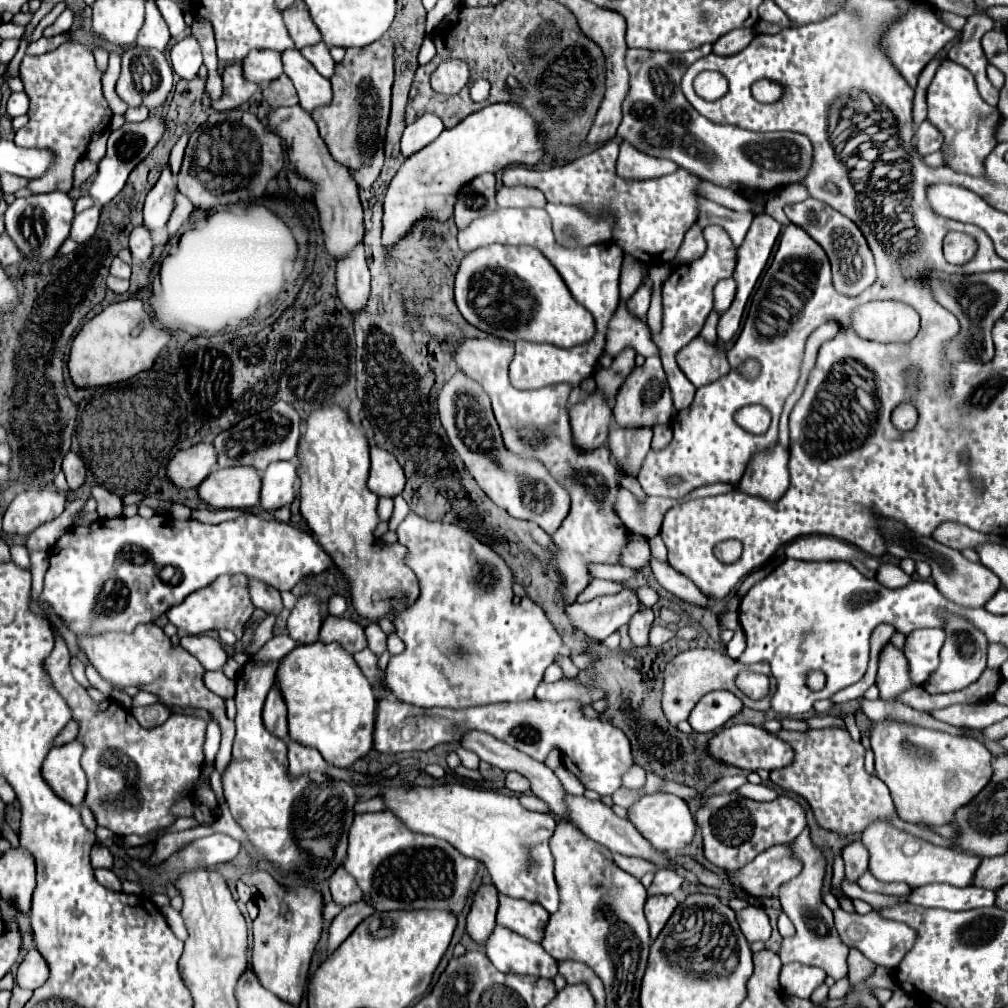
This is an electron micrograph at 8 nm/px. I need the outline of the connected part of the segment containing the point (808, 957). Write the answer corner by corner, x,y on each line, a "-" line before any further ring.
801,832
801,836
797,836
797,840
793,842
793,852
803,862
803,870
797,878
785,882
779,888
779,900
781,900
783,912
789,916
789,920
795,926
795,934
781,942
779,958
783,964
799,962
799,964
807,964
807,966
819,966
827,972
827,976
839,980
839,978
847,976
849,948
845,944
841,944
837,928
833,924
833,914
821,900
821,884
823,884
823,874
825,874
823,852
819,848
815,848
815,844
809,838
809,832

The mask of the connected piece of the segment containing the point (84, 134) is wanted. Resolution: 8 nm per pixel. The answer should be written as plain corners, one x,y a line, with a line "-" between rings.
65,42
61,48
55,48
49,54
41,56
25,56
21,62
21,82
25,84
25,92
29,96
29,122
15,134
15,144
25,148
45,148
53,152
53,166
39,176
37,180
29,180
27,188
35,192
53,192
63,190
69,192
73,188
73,170
75,164
85,156
89,140
93,134
103,134
109,128
111,122
111,110
105,102
103,90
101,90
101,72
95,66
93,54
81,46
79,42

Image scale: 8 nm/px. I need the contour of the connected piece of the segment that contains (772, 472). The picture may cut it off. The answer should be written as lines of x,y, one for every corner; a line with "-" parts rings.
779,442
769,448
757,452
739,482
739,490
763,496
765,500
779,500
789,486
789,472
787,472
789,450

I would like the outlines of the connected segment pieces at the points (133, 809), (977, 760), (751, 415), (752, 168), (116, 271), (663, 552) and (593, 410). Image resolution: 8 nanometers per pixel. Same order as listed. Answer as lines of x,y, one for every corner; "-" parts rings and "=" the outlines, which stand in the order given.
55,638
55,648
51,656
45,660
45,670
49,672
53,686
59,690
59,694
67,700
67,704
73,710
73,720
79,724
79,740
85,744
85,752
81,758
81,766
87,774
89,788
85,796
85,804
91,808
95,814
95,820
99,826
109,828
117,836
151,836
165,832
177,816
171,812
171,808
181,802
197,784
205,754
203,754
203,744
205,744
205,728
207,722
191,716
191,714
171,714
169,720
161,726
155,728
141,728
139,722
131,716
131,712
123,712
123,706
119,706
115,700
107,700
103,704
95,704
87,690
73,678
71,666
69,666
69,650
63,638
=
881,720
871,726
875,774
891,790
897,816
913,824
949,824
953,812
969,802
993,776
993,754
975,738
951,736
901,720
=
745,406
736,413
735,421
751,434
763,434
769,428
771,414
763,406
=
711,44
675,54
631,48
627,52
631,90
623,102
623,122
617,134
637,150
655,158
673,160
681,168
715,184
735,180
749,188
771,190
805,178
813,158
807,136
797,132
749,132
731,124
715,124
685,100
679,86
681,76
695,60
711,54
711,50
=
115,258
113,264
111,264
111,274
117,276
117,278
125,278
125,280
129,280
129,276
131,276
131,266
125,264
125,262
121,262
119,258
=
658,534
655,537
648,540
651,555
663,562
667,561
667,548
661,538
661,536
=
601,392
583,396
583,400
571,408
569,418
573,430
573,444
581,452
597,450
607,442
613,414

